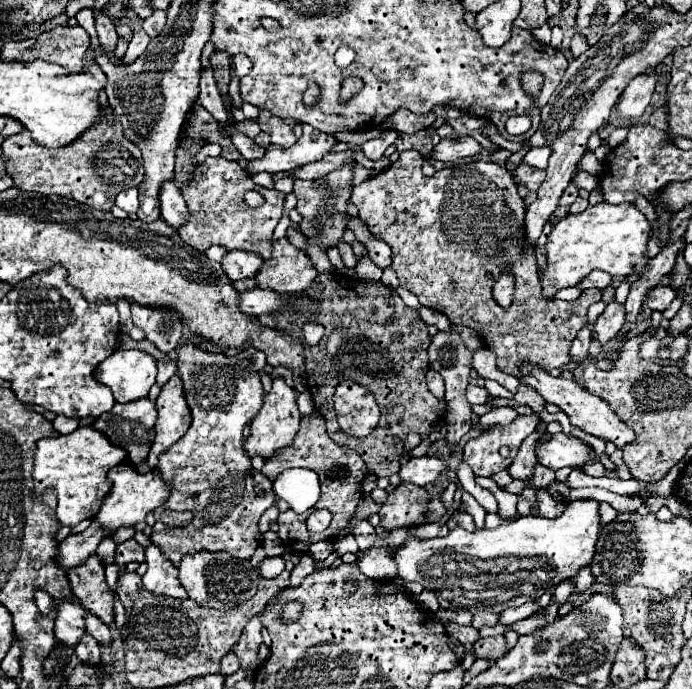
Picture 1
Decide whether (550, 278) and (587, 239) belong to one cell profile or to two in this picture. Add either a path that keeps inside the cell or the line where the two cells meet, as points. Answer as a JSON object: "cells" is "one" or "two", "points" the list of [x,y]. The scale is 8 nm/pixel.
{"cells":"one","points":[[596,241]]}

